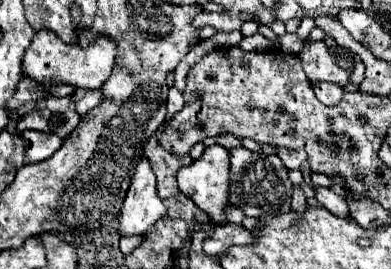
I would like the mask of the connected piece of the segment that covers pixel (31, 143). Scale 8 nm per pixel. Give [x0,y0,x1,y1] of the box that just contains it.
[22,131,62,163]

